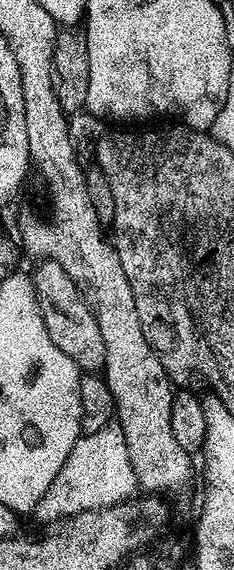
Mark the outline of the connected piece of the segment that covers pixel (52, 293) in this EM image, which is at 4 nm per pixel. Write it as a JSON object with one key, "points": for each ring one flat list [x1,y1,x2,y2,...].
{"points":[[42,261,32,271,34,292,38,298,39,309,42,310,44,325,48,336,62,353,75,362,82,373,98,373,106,366,104,357,104,337,100,337,100,325,90,311,90,306,76,289,72,277,60,269,60,265,49,261]]}

